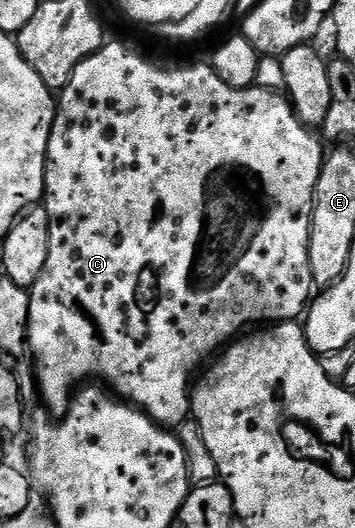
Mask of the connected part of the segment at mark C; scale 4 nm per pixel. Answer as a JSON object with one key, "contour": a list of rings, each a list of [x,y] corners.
{"contour":[[[112,41],[106,42],[78,65],[75,73],[71,73],[71,81],[67,81],[60,91],[56,105],[57,116],[49,138],[49,158],[45,161],[43,196],[43,205],[51,217],[51,245],[47,249],[47,265],[43,265],[39,281],[28,288],[31,301],[29,350],[40,398],[43,403],[45,399],[54,416],[60,417],[68,411],[78,385],[86,381],[104,381],[114,396],[141,408],[161,426],[176,428],[190,418],[191,384],[195,379],[193,370],[208,355],[216,356],[254,325],[288,323],[300,320],[306,314],[315,291],[309,238],[315,185],[323,162],[322,140],[317,140],[313,136],[316,134],[301,122],[292,102],[284,94],[256,85],[227,85],[213,72],[208,62],[197,63],[194,67],[156,67],[127,44]]]}

